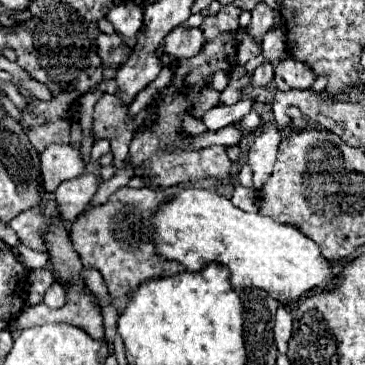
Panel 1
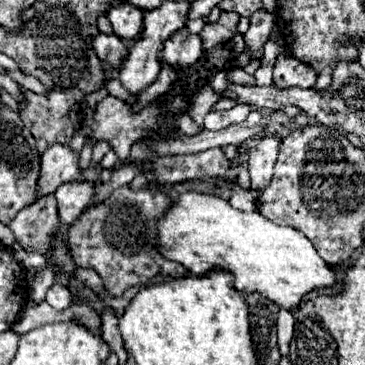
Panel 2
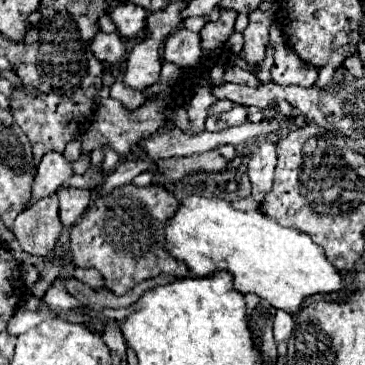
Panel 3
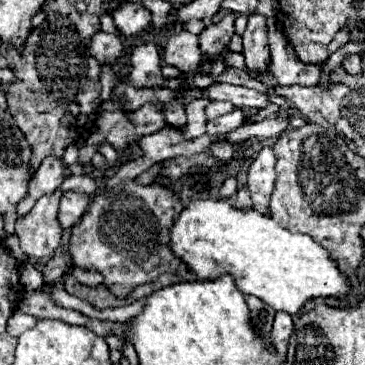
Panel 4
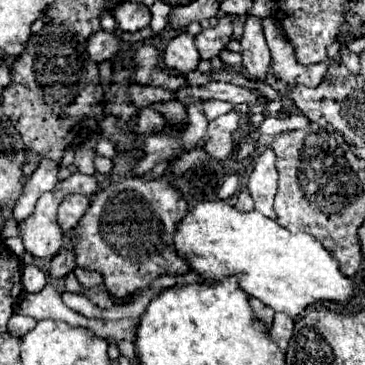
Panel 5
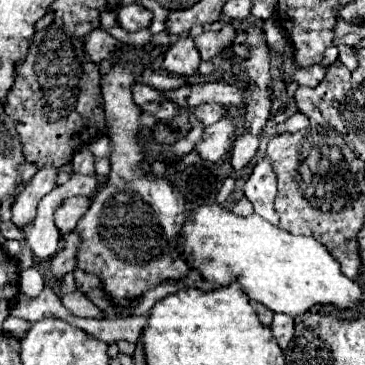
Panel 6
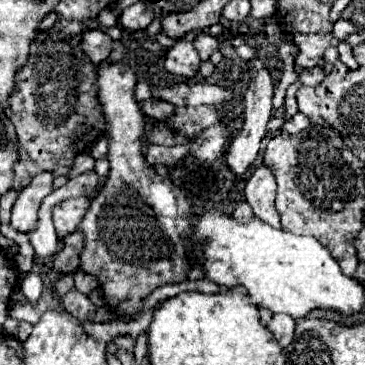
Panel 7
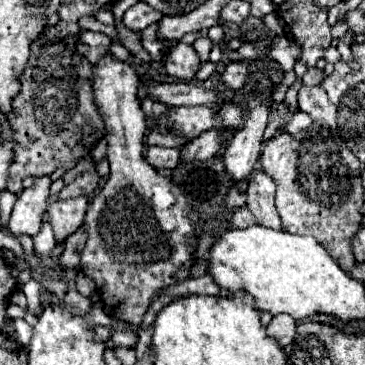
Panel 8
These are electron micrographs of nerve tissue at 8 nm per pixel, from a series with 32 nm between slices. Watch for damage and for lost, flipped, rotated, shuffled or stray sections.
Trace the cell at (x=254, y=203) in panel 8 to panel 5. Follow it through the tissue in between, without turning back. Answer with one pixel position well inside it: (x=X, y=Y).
(x=262, y=186)

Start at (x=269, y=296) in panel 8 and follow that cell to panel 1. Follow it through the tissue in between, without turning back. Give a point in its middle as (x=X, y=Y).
(x=198, y=228)

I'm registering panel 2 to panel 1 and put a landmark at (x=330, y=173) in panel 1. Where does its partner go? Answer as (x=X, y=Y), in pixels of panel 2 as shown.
(x=330, y=171)

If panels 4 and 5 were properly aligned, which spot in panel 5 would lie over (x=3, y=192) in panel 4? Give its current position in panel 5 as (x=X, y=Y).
(x=2, y=191)

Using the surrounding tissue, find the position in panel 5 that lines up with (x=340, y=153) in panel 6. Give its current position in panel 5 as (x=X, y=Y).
(x=341, y=154)

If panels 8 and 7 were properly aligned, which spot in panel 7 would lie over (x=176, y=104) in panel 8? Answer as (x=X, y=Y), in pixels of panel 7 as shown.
(x=176, y=104)

